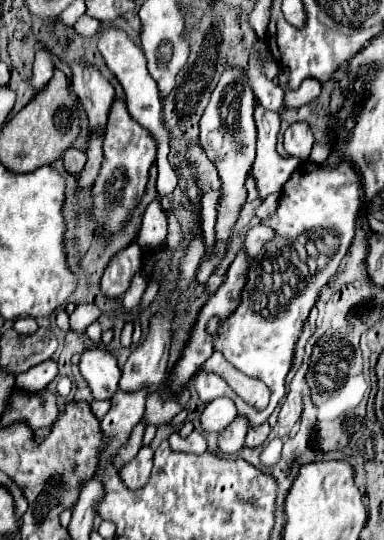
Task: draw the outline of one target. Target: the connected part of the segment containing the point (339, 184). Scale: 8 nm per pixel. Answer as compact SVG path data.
M303 161L283 185L275 213L263 223L275 231L275 237L263 247L257 257L249 259L247 283L241 291L241 303L225 319L213 317L207 333L215 337L213 345L247 377L261 379L271 389L269 407L257 411L245 403L235 391L215 373L195 375L195 389L204 402L217 397L231 397L237 405L237 415L249 421L249 427L263 425L279 399L285 395L285 377L293 363L293 353L303 325L321 293L321 289L337 273L341 259L349 251L355 235L355 217L359 211L359 175L347 163L329 169L319 163Z

